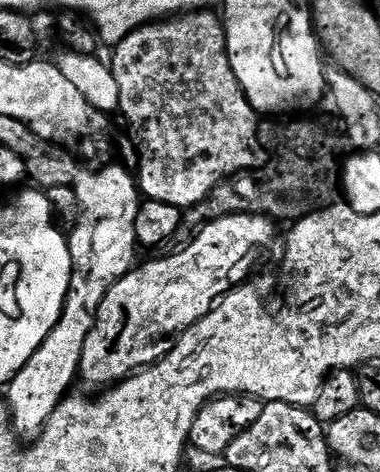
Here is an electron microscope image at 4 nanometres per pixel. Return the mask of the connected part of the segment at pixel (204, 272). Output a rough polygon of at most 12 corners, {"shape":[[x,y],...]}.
{"shape":[[228,216],[107,290],[80,379],[157,363],[250,279],[274,225]]}

